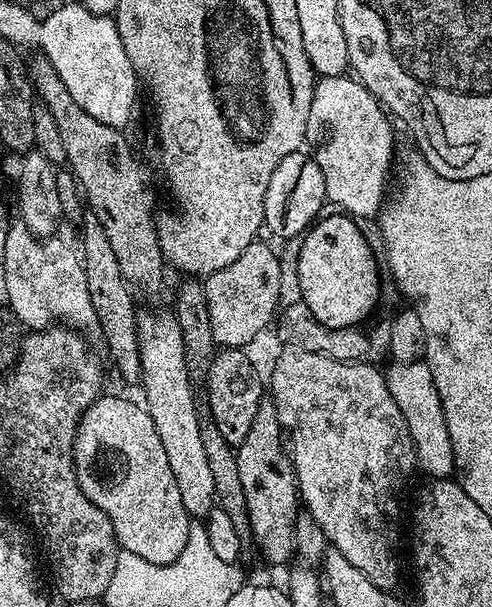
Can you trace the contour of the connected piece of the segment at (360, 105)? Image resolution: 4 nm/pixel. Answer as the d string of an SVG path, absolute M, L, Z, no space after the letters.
M348 74L329 75L314 82L305 134L308 142L313 142L311 154L314 161L319 165L319 169L323 169L326 200L337 206L334 208L361 221L368 215L376 216L383 206L381 194L384 193L385 182L389 179L389 150L393 147L393 139L389 136L385 119L387 120L385 108L356 78Z

